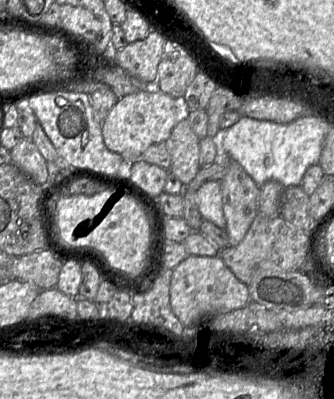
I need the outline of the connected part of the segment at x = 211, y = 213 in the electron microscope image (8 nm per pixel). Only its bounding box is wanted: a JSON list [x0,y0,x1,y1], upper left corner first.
[196,181,226,228]

